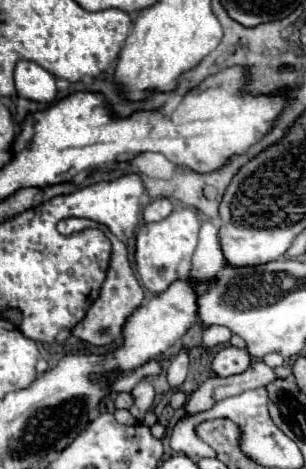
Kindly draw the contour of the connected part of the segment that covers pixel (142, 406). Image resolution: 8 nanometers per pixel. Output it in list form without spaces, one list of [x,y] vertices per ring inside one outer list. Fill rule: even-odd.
[[[142,380],[134,386],[134,390],[130,392],[132,398],[134,398],[134,404],[130,408],[130,414],[136,418],[136,420],[142,420],[144,414],[150,410],[152,402],[154,402],[154,388],[148,380]]]

